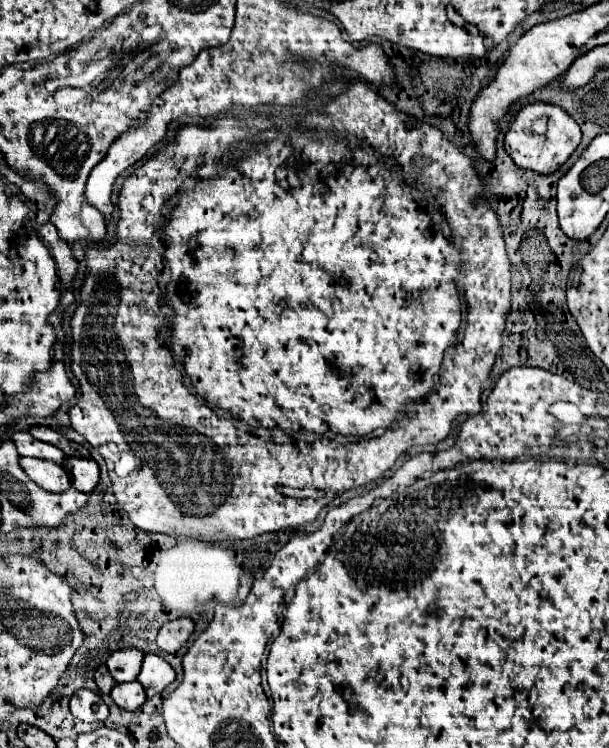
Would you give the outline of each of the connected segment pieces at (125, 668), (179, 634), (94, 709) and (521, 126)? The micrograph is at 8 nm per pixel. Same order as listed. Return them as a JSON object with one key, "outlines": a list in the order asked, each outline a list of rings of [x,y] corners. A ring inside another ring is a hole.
{"outlines":[[[[118,649],[108,657],[106,665],[118,683],[130,683],[136,681],[142,657],[144,653],[140,649]]],[[[192,619],[168,621],[160,627],[158,637],[156,637],[156,645],[158,645],[158,649],[162,649],[166,653],[176,653],[188,641],[192,631],[194,631]]],[[[78,689],[70,699],[70,711],[80,721],[104,721],[108,717],[108,707],[96,691]]],[[[534,103],[534,105],[526,105],[524,109],[520,109],[504,137],[504,149],[514,159],[514,163],[520,165],[522,169],[530,169],[530,171],[536,171],[542,175],[558,171],[568,161],[568,157],[576,151],[578,145],[580,145],[578,123],[564,109],[546,105],[546,103]],[[542,117],[546,119],[548,127],[546,127],[546,133],[540,135],[534,131],[532,123]]]]}

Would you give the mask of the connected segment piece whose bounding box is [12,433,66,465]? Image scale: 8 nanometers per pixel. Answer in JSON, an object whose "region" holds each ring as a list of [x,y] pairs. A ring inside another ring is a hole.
{"region":[[[14,433],[12,441],[16,443],[16,449],[20,451],[20,455],[24,455],[24,457],[46,459],[46,461],[54,461],[58,465],[64,463],[66,455],[60,449],[56,449],[54,445],[48,445],[44,441],[34,439],[30,433]]]}

